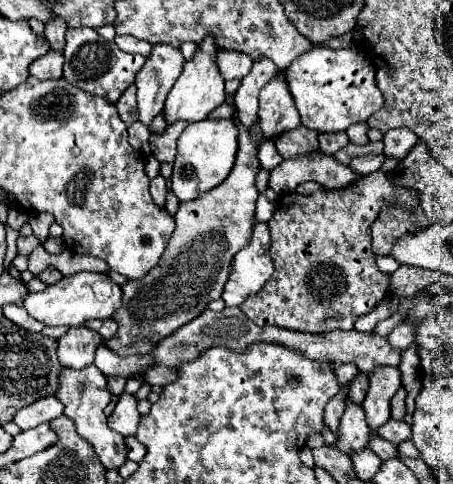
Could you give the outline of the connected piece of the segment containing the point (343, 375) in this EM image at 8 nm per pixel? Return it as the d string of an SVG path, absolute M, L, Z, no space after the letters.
M347 363L347 365L337 365L335 369L333 369L333 373L337 375L337 381L341 383L341 385L345 385L345 383L349 383L355 375L357 375L357 367L355 365L351 365L351 363Z

